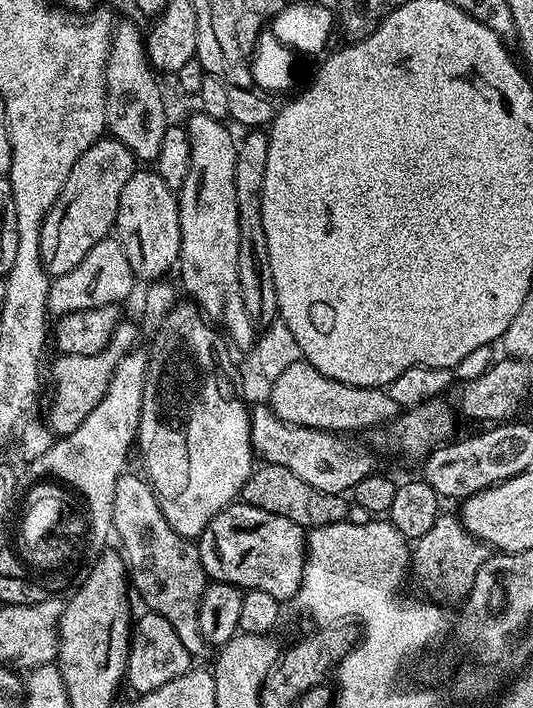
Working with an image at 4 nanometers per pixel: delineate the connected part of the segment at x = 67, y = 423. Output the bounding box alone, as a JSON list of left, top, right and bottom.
[46,322,140,437]

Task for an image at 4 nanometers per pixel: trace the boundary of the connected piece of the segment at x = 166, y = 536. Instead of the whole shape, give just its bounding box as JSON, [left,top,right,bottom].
[112,474,210,658]

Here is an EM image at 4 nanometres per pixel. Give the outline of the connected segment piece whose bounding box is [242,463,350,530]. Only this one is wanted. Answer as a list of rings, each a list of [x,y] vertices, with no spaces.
[[[261,463],[252,473],[252,477],[244,483],[243,503],[258,506],[258,510],[270,510],[270,514],[282,514],[282,518],[290,518],[290,522],[298,522],[305,530],[343,524],[348,519],[349,501],[343,495],[326,494],[322,490],[314,490],[294,470],[286,470],[286,466],[274,466]]]

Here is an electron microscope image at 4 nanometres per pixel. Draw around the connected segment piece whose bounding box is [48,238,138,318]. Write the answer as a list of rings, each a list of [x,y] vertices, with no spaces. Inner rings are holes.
[[[109,238],[98,242],[70,270],[70,274],[62,274],[55,277],[48,286],[48,311],[53,317],[65,316],[68,312],[77,312],[87,308],[97,308],[103,304],[123,305],[123,300],[132,292],[132,287],[137,287],[138,281],[130,270],[130,262],[126,260],[126,254],[122,250],[120,241]]]

